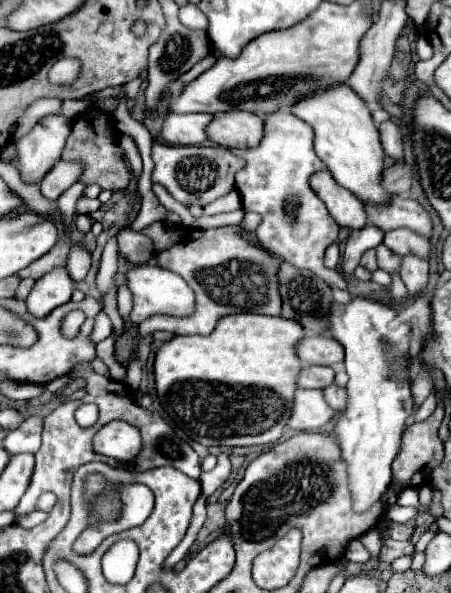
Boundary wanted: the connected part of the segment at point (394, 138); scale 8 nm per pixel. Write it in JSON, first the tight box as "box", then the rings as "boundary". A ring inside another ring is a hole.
{"box":[380,120,404,162],"boundary":[[[386,120],[380,124],[380,138],[382,146],[386,150],[386,156],[392,156],[396,162],[404,160],[404,148],[402,148],[402,134],[396,122]]]}

